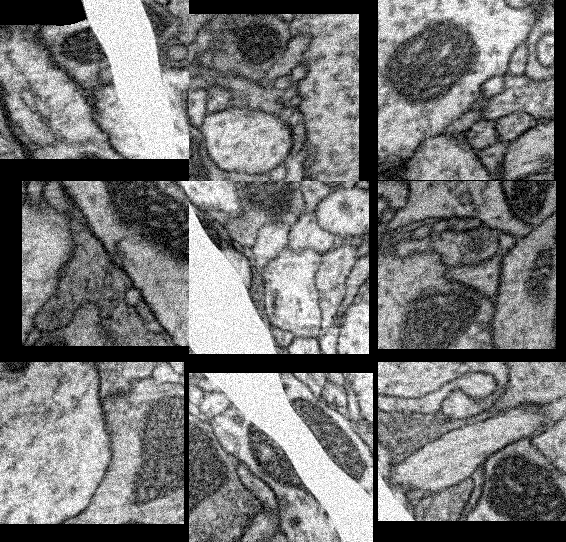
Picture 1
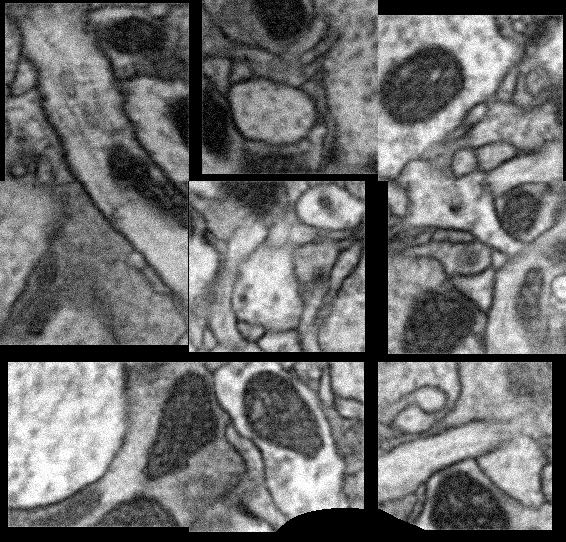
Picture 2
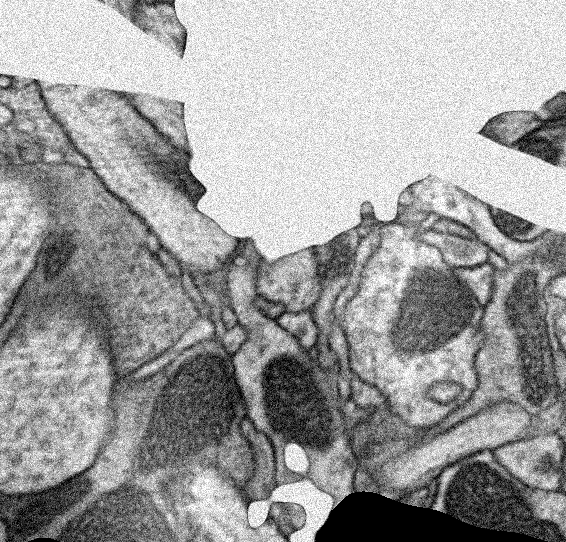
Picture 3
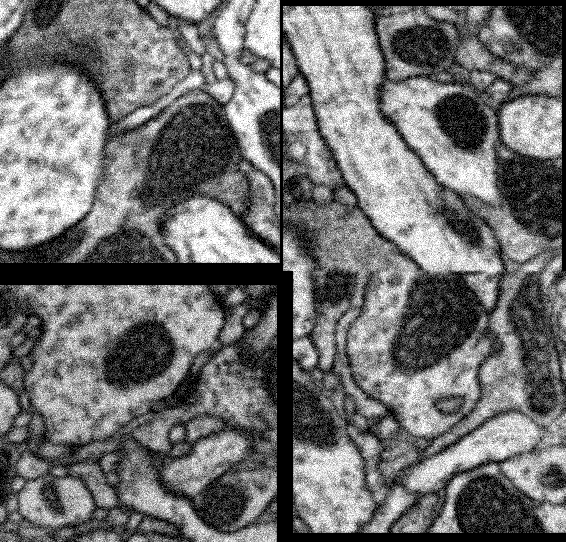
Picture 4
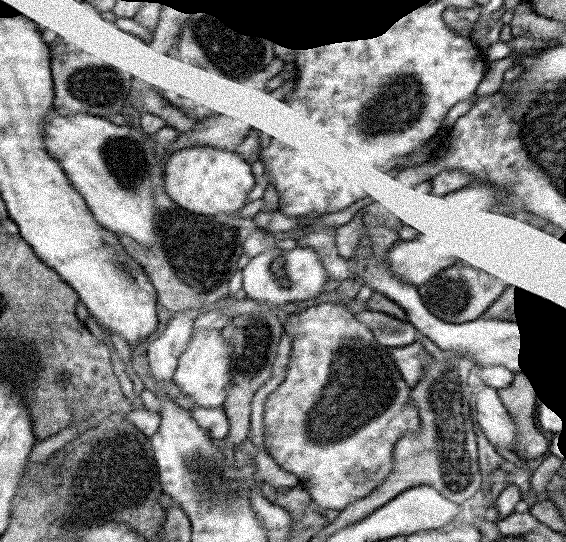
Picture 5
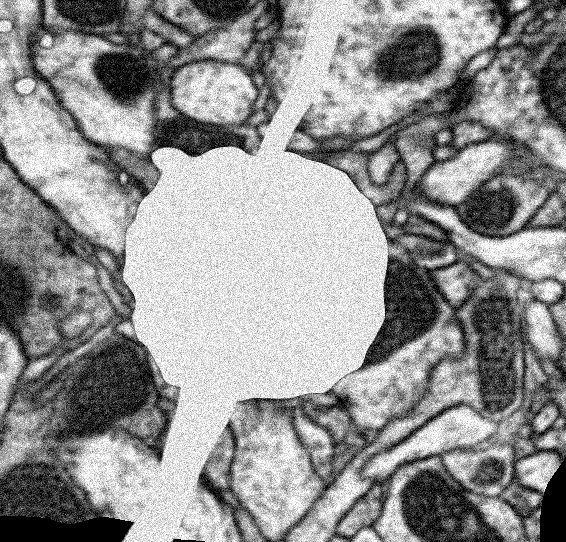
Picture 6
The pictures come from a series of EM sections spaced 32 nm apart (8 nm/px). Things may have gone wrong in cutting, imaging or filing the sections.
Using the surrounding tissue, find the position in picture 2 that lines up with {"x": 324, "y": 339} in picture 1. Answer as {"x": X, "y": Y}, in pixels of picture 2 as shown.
{"x": 305, "y": 329}

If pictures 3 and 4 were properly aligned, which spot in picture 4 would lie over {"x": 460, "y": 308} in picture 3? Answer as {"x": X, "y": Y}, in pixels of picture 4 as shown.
{"x": 463, "y": 316}

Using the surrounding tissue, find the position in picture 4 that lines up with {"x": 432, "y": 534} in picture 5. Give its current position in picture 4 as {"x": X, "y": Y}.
{"x": 522, "y": 458}

